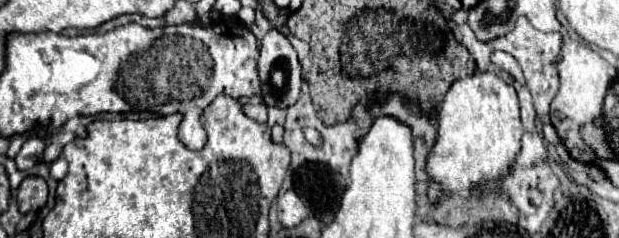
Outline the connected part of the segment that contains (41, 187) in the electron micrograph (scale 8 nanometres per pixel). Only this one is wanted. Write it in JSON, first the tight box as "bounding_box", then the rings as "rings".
{"bounding_box":[17,176,49,214],"rings":[[[39,176],[25,178],[17,190],[17,202],[19,202],[21,214],[27,214],[29,210],[39,210],[41,206],[45,206],[47,194],[49,194],[49,188],[43,178]]]}

